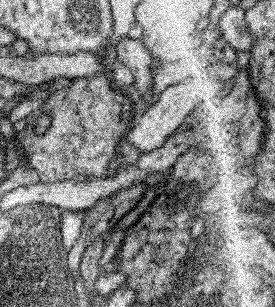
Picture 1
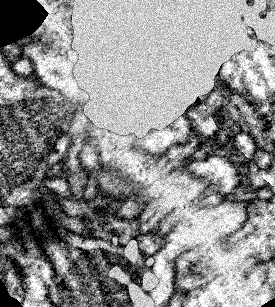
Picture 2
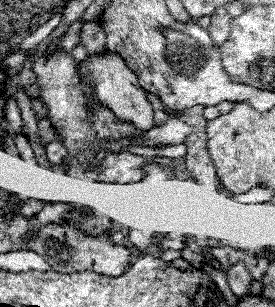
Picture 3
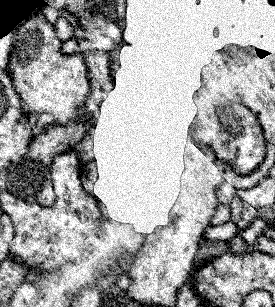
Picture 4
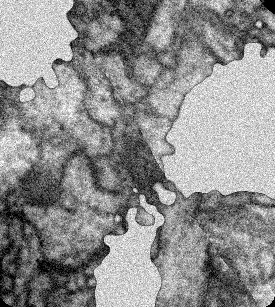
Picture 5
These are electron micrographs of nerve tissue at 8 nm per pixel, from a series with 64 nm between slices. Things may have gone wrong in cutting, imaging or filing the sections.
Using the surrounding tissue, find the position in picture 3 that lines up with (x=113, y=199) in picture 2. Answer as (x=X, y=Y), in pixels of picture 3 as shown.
(x=54, y=106)

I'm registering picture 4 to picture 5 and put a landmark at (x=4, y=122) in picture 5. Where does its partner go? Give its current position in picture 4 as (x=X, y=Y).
(x=0, y=110)

